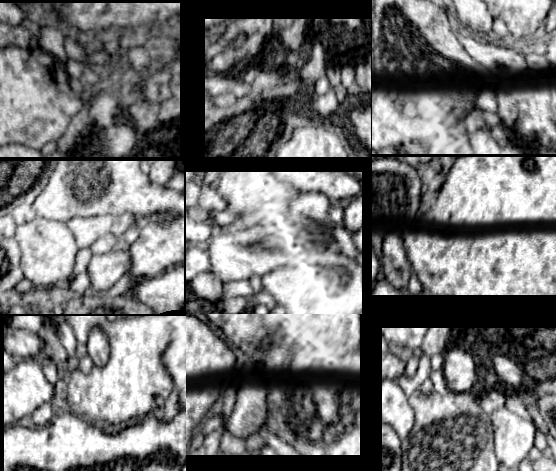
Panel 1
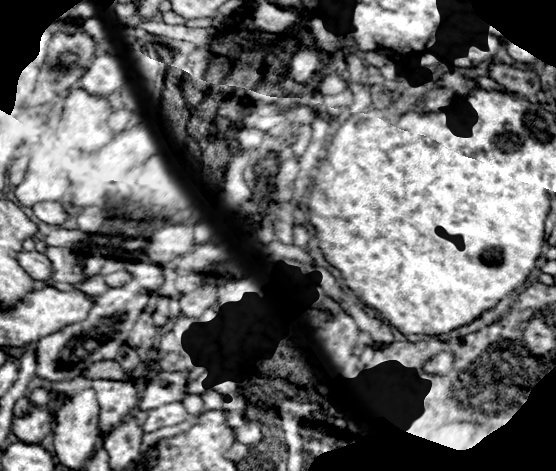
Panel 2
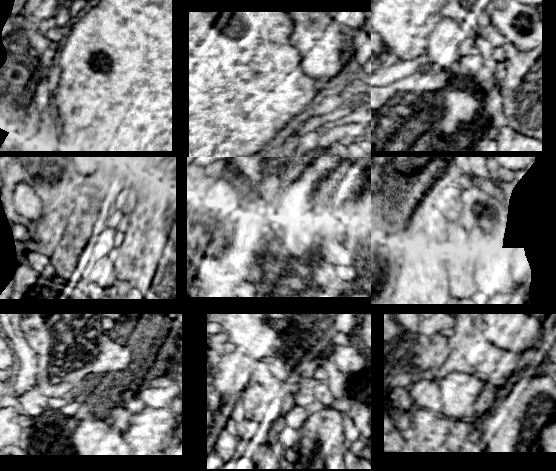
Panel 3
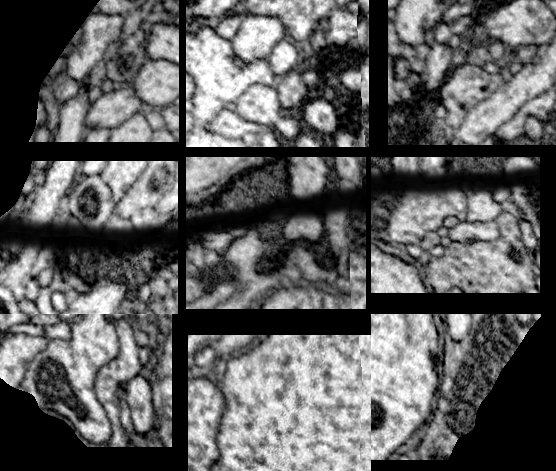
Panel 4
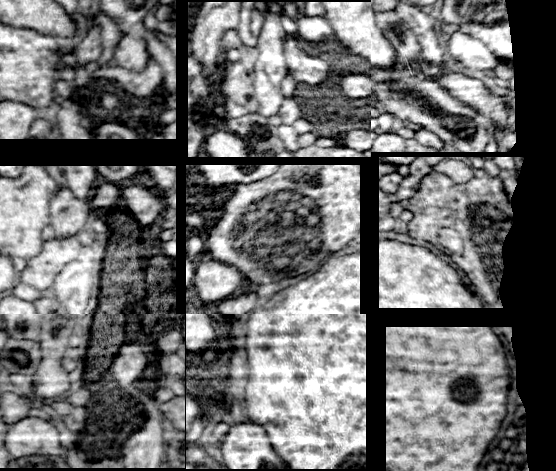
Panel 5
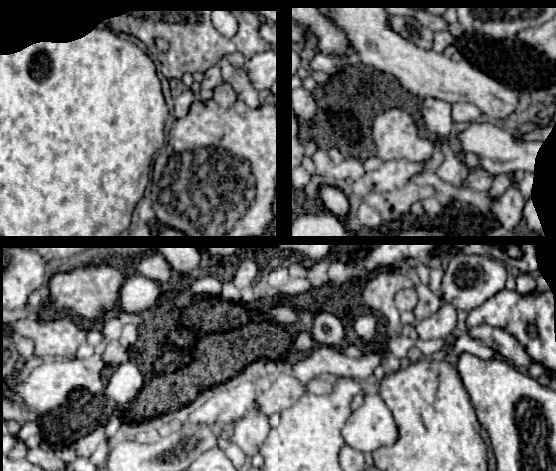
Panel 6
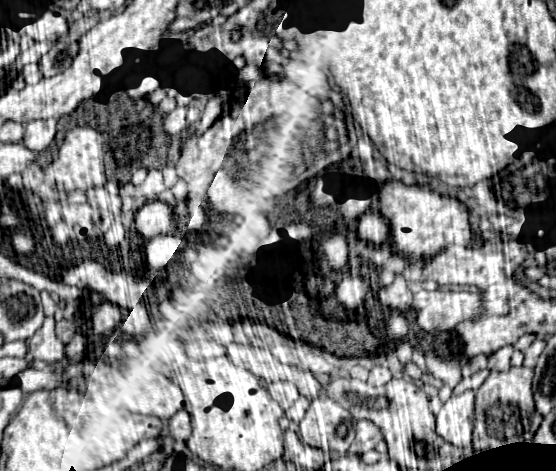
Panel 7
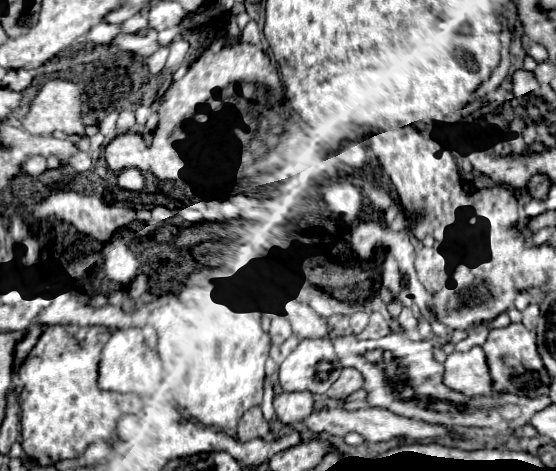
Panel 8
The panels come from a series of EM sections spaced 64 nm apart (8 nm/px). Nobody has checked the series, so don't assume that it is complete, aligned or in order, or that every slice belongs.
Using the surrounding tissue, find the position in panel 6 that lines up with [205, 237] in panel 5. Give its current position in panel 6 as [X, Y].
[230, 257]

